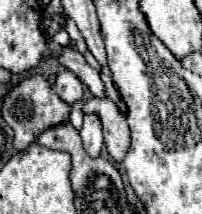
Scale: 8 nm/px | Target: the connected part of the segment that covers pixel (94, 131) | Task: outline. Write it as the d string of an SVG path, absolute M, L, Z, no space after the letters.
M88 113L84 115L84 123L80 129L80 137L84 141L84 149L90 157L98 157L100 149L104 145L104 137L102 137L102 121L98 115Z

